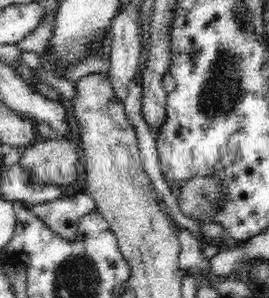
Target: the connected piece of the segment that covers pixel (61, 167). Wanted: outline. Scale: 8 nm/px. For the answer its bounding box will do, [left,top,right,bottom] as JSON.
[18,138,77,186]

